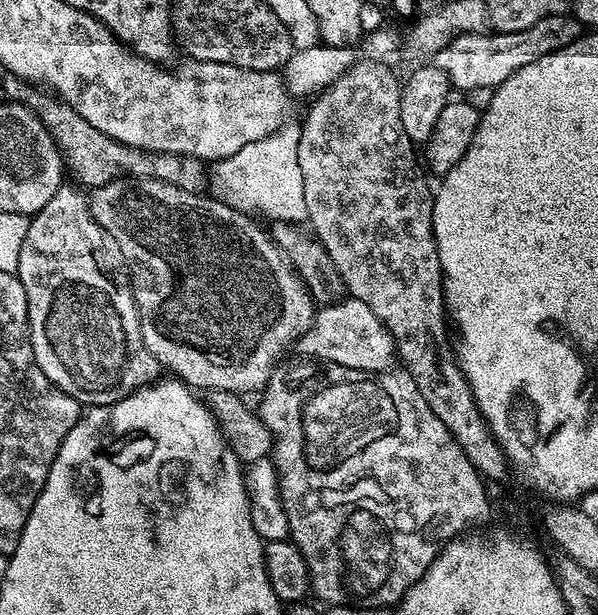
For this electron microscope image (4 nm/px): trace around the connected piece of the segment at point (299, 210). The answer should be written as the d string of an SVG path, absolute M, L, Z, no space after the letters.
M286 123L261 140L249 142L229 158L216 161L209 178L214 195L239 212L263 212L273 222L279 220L306 223L308 207L305 203L304 178L297 153L301 126L291 123Z

